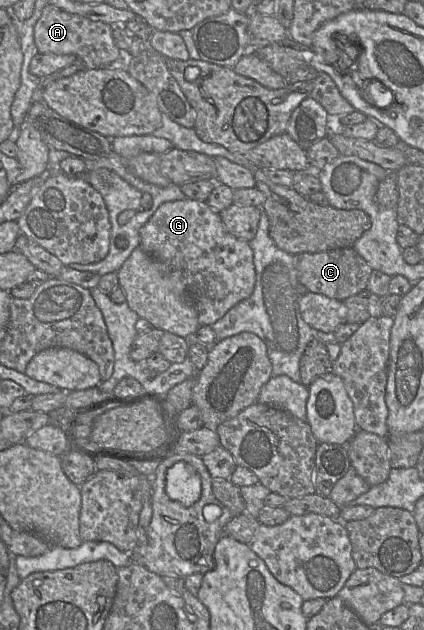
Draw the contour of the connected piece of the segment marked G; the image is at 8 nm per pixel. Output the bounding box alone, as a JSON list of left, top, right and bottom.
[140,198,256,326]

